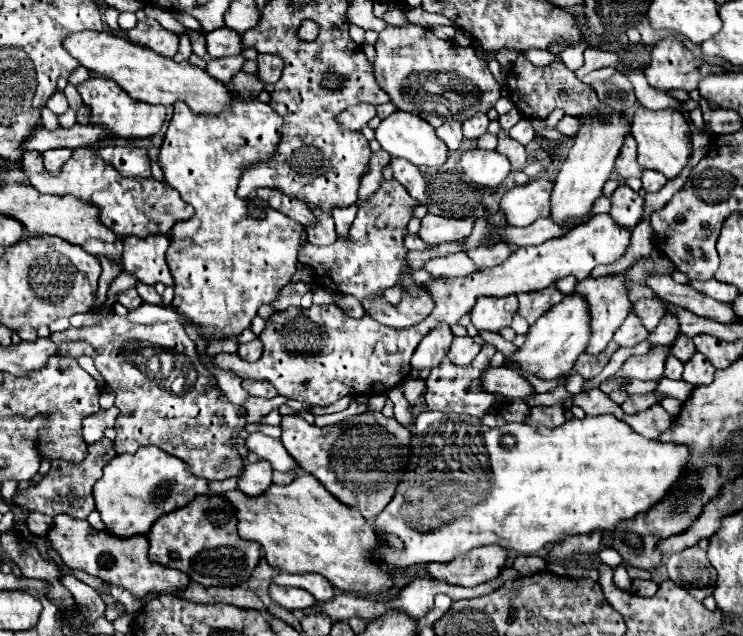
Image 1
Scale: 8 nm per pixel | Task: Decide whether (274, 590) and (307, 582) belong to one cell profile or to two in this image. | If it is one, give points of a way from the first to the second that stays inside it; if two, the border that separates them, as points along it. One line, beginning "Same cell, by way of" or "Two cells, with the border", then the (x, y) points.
Two cells, with the border (273, 583), (278, 584), (279, 586), (302, 588), (303, 590), (309, 592), (309, 594), (312, 594), (315, 597), (316, 601)

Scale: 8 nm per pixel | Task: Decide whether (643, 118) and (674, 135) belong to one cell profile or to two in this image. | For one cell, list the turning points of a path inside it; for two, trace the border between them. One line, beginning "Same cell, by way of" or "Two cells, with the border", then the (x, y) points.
Same cell, by way of (654, 123)

